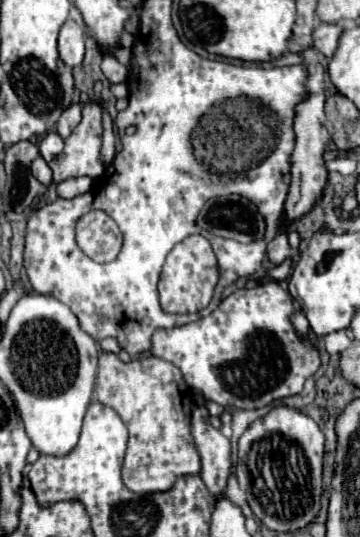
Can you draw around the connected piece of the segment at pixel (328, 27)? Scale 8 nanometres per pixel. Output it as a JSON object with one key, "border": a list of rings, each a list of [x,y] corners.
{"border":[[[320,23],[314,29],[314,47],[324,57],[330,59],[338,47],[338,39],[340,39],[342,31],[344,31],[344,27],[340,23]]]}

